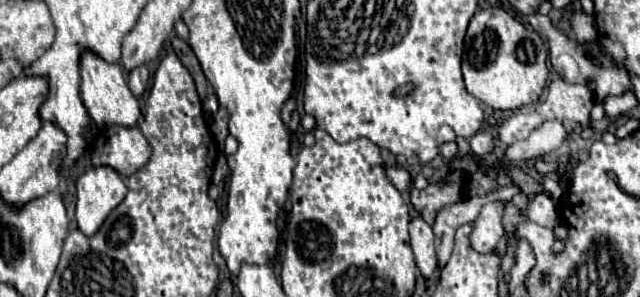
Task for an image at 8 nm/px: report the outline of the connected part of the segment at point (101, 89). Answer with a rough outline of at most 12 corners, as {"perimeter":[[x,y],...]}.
{"perimeter":[[82,53],[82,101],[98,127],[136,127],[122,67]]}

